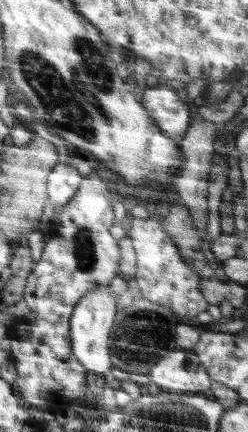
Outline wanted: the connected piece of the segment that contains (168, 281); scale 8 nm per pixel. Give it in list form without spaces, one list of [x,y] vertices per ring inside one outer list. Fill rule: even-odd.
[[[132,220],[132,224],[126,227],[127,236],[132,240],[137,258],[136,281],[141,292],[141,296],[152,302],[170,307],[183,321],[185,316],[193,319],[196,314],[206,311],[208,301],[200,294],[198,283],[202,276],[185,262],[181,257],[181,251],[177,245],[170,240],[169,234],[166,236],[162,226],[154,220]]]

